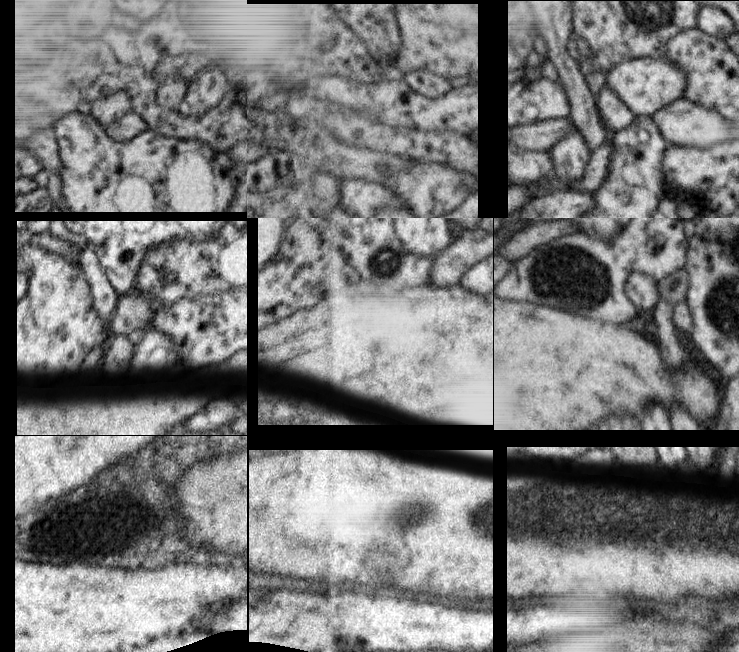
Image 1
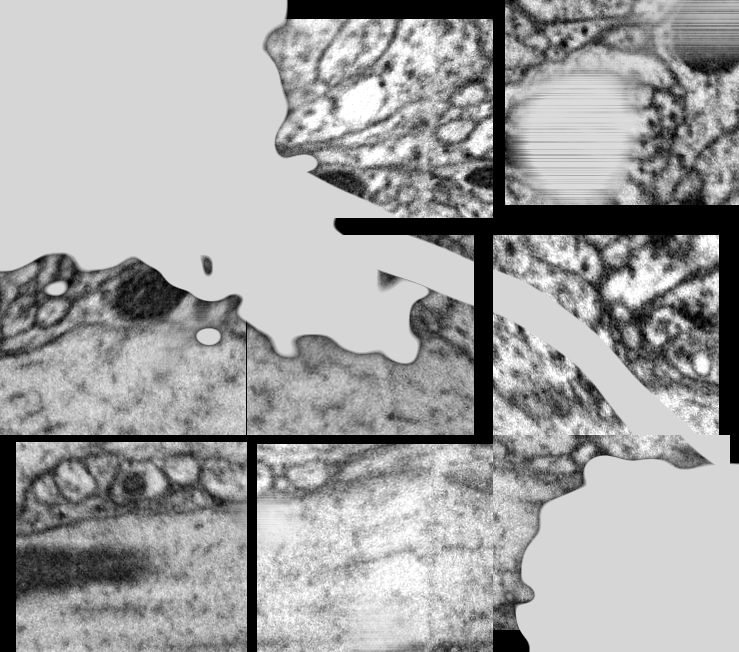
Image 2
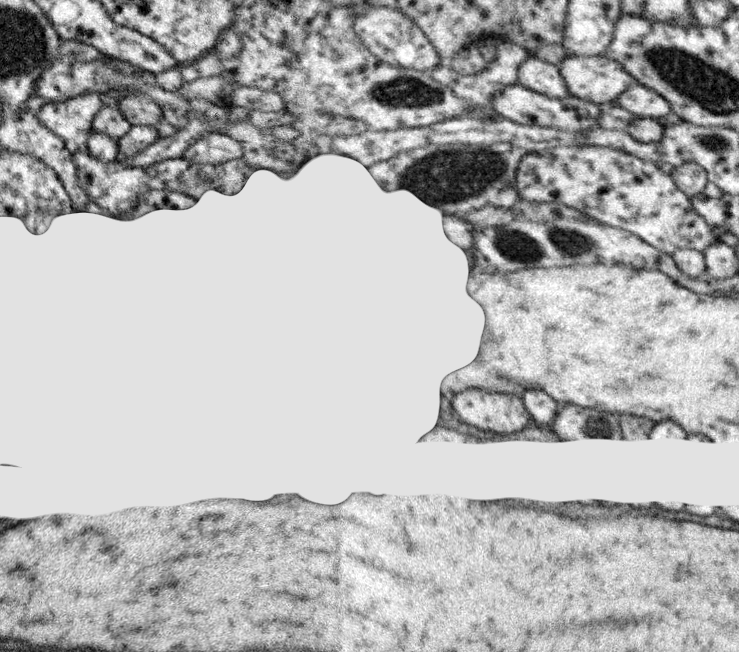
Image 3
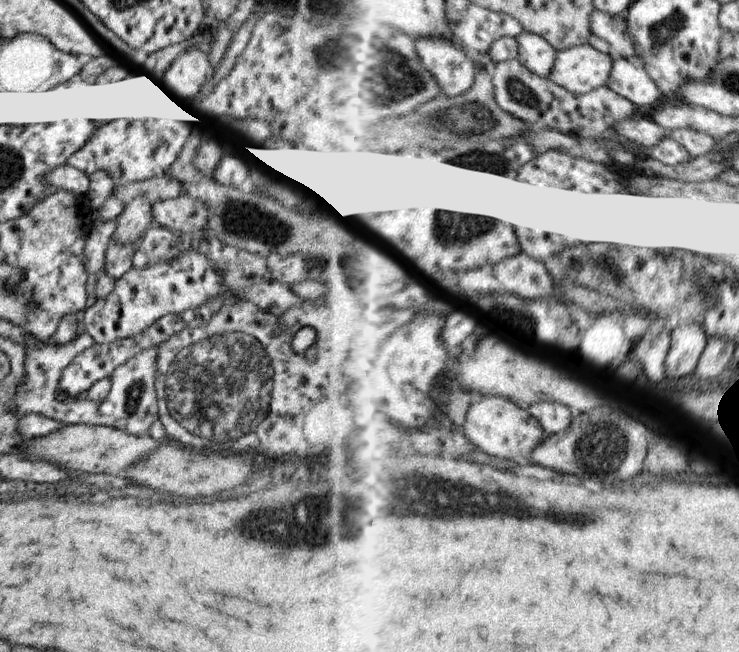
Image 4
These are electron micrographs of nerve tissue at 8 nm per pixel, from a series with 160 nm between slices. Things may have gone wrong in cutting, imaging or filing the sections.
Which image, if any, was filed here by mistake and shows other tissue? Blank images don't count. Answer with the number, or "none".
none

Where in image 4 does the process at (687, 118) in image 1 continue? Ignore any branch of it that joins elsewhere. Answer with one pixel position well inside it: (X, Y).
(630, 78)

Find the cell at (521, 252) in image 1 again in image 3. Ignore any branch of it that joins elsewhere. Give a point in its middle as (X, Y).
(451, 231)

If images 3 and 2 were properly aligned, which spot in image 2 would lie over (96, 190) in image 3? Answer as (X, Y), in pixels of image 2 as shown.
(655, 181)

